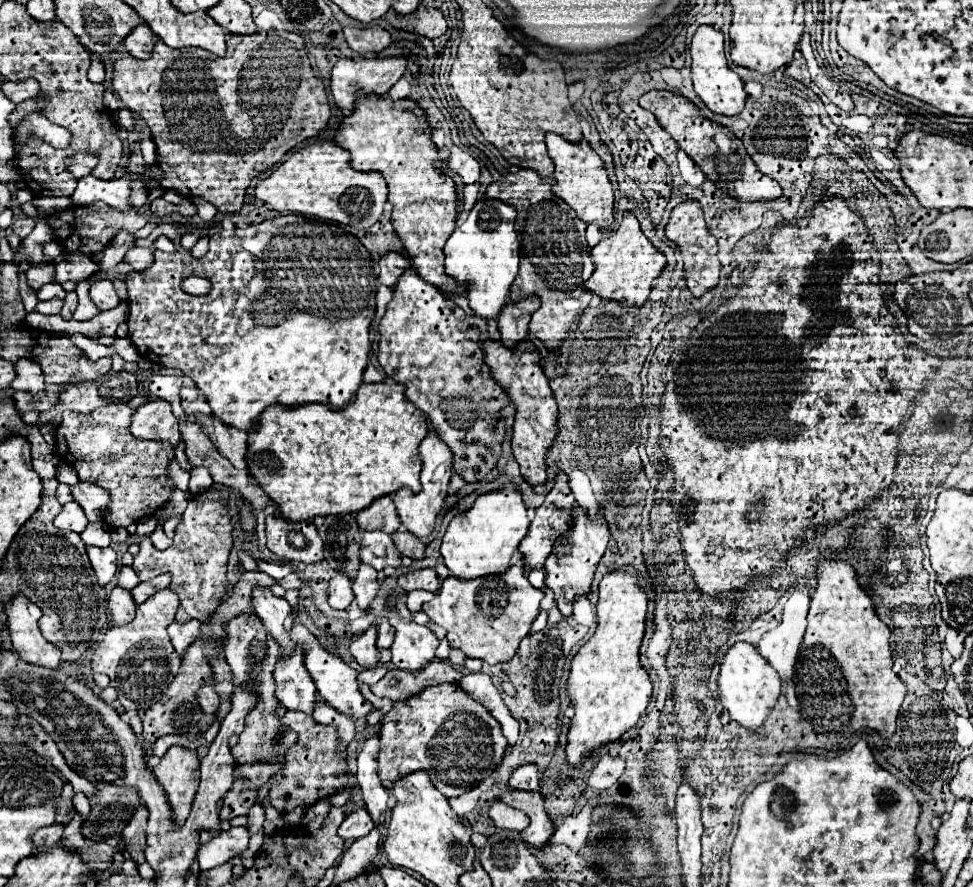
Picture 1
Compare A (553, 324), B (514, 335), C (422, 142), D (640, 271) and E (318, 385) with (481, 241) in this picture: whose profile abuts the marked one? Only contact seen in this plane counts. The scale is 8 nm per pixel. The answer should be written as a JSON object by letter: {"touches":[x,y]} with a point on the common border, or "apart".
{"A":{"touches":[514,230]},"B":{"touches":[502,309]},"C":{"touches":[444,259]},"D":"apart","E":"apart"}

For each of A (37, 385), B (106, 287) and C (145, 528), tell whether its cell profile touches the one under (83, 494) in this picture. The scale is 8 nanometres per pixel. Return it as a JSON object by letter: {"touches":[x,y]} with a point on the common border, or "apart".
{"A":"apart","B":"apart","C":"apart"}

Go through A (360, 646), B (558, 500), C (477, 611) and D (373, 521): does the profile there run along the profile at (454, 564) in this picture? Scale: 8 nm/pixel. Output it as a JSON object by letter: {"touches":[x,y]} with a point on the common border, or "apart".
{"A":"apart","B":{"touches":[525,535]},"C":{"touches":[479,577]},"D":"apart"}

